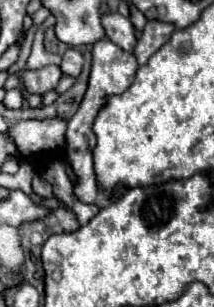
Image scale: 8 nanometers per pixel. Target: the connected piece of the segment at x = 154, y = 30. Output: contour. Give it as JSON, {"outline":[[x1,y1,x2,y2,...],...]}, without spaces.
{"outline":[[159,20,147,22,147,26,141,34,141,40,137,42,137,46,133,50,139,66,143,66,151,58,151,54,155,54,171,38,173,30,175,30,175,26,167,24,167,22,159,22]]}

